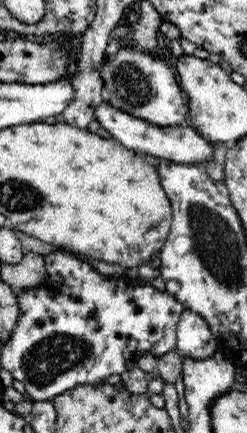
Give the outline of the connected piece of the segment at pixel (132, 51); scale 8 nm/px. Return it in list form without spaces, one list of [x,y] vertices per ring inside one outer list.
[[[123,45],[101,67],[100,72],[104,80],[105,101],[110,106],[157,126],[187,124],[189,110],[184,92],[177,83],[173,70],[165,61],[133,45]]]

